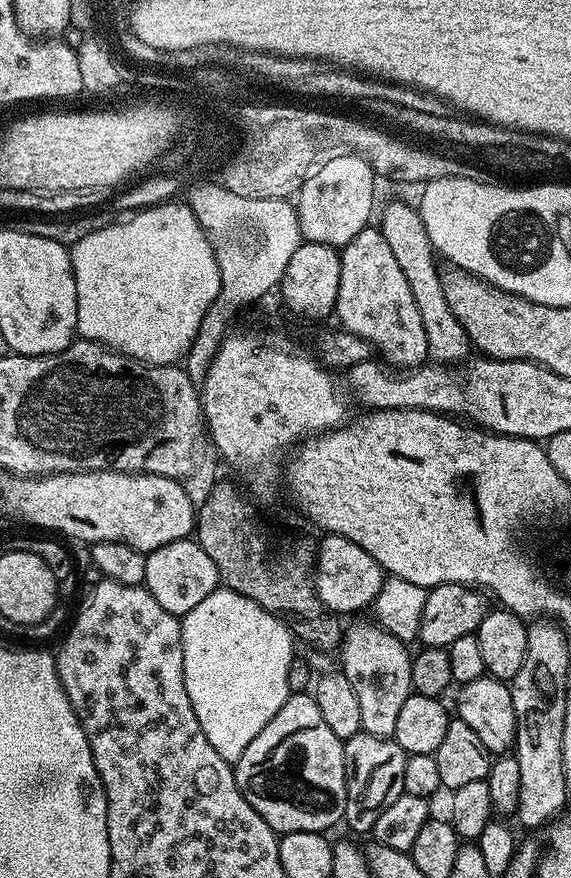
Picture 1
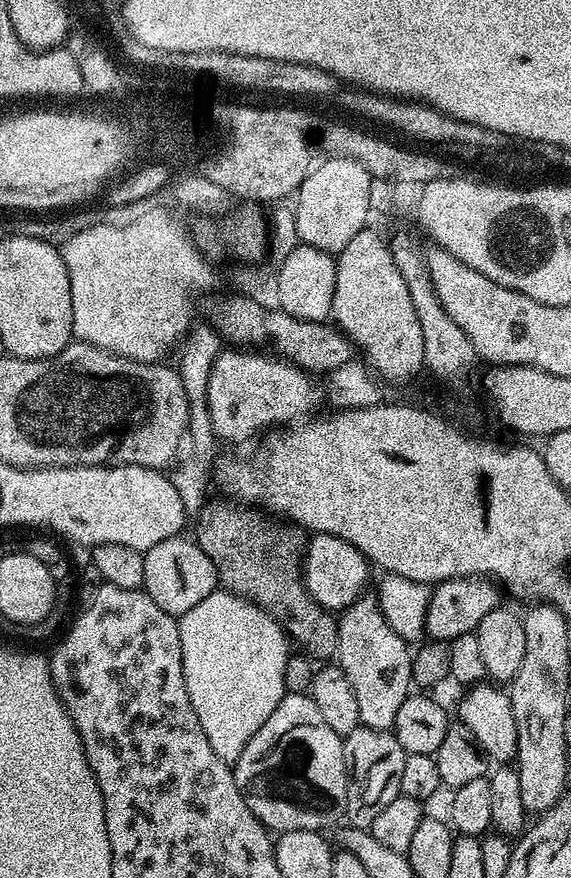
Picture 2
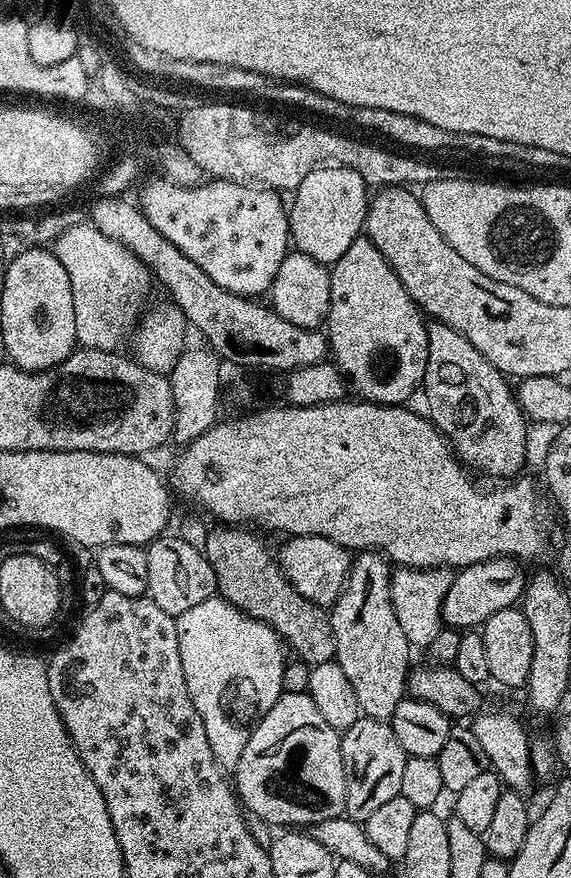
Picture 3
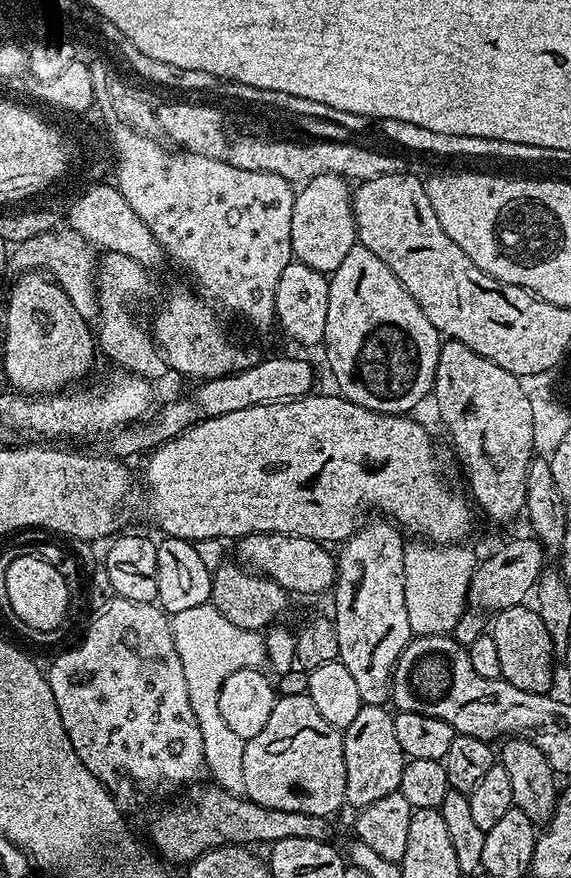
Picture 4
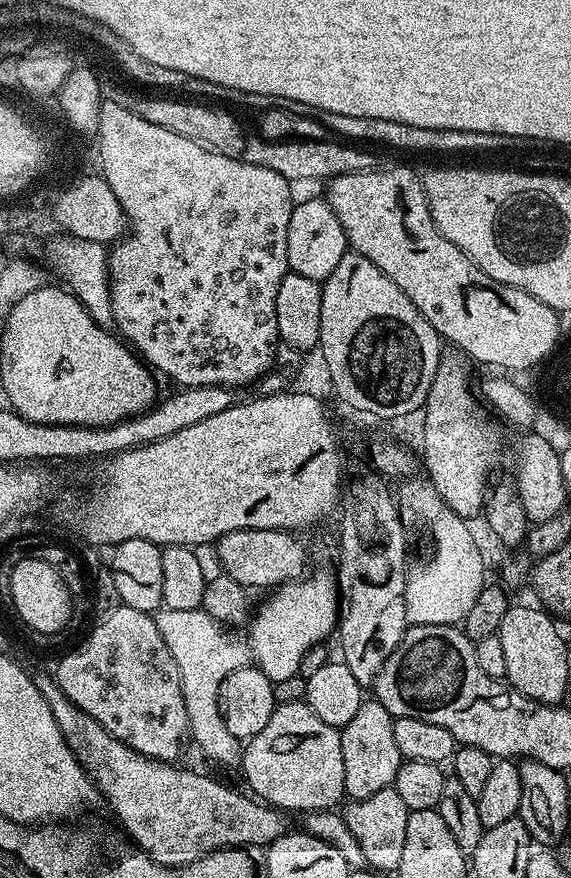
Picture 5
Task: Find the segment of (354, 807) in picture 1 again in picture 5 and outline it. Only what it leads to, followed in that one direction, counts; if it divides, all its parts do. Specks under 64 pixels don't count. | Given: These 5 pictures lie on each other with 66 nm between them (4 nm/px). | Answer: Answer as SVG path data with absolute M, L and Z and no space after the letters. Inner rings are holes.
M374 698L365 699L358 706L358 714L346 722L344 728L339 729L342 742L342 770L344 771L344 794L349 801L370 798L370 794L378 794L378 790L391 788L396 783L396 775L402 763L402 757L398 750L398 742L394 742L394 717Z

